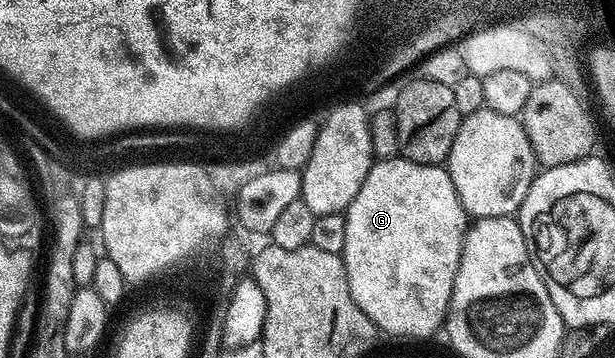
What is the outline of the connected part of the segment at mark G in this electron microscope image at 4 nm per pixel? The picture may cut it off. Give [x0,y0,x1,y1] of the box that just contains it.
[342,157,470,339]

